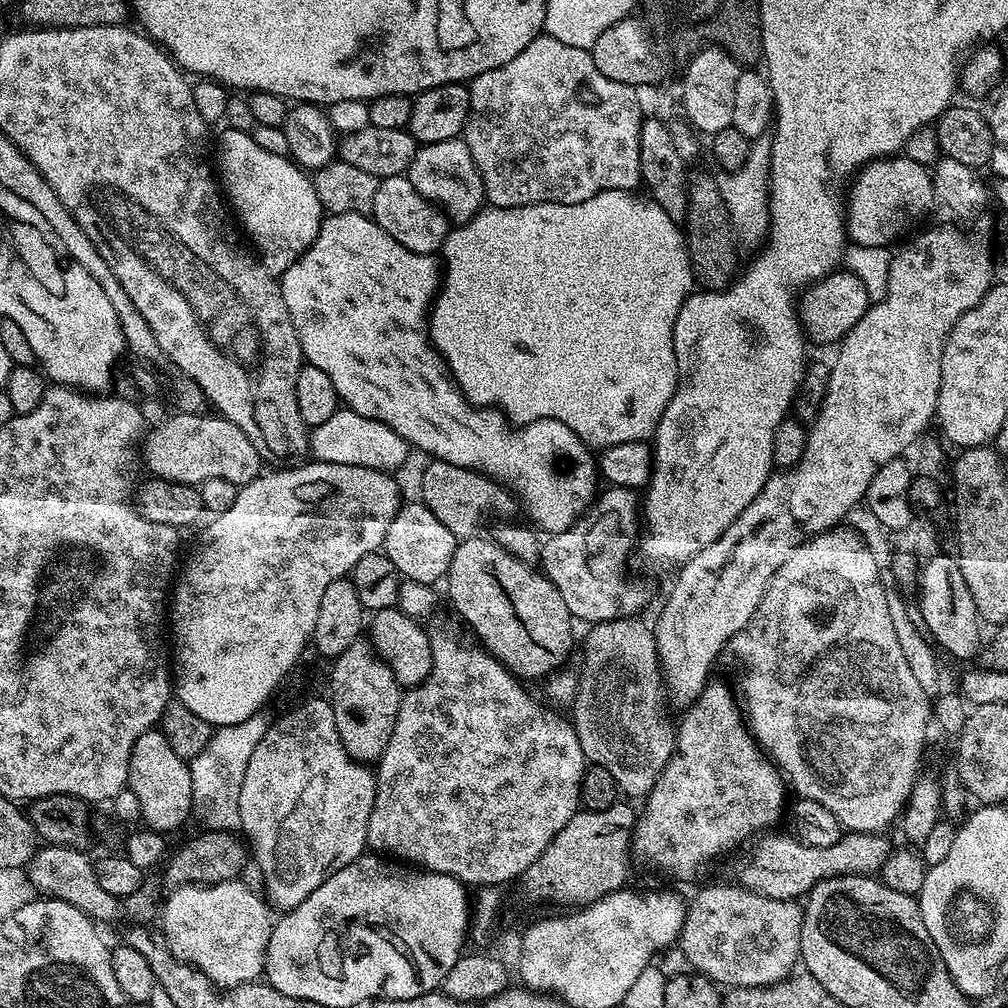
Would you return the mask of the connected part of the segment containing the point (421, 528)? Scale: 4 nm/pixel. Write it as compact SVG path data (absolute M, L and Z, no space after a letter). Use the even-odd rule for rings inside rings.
M423 502L416 504L401 503L400 509L390 522L390 530L386 530L386 538L382 551L394 562L404 580L413 580L419 584L435 585L435 580L443 581L448 574L450 558L454 558L454 550L458 537L450 534Z

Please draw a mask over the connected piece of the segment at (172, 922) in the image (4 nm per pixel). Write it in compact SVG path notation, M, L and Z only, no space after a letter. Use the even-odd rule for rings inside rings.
M242 879L223 880L217 884L187 884L173 888L162 904L162 931L168 948L177 960L193 964L210 982L221 990L231 990L237 984L251 984L261 979L264 951L270 942L274 912L261 893L250 890Z

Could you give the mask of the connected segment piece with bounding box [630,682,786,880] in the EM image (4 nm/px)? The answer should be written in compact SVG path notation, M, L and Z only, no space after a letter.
M709 682L698 698L687 705L688 713L676 728L676 750L649 790L643 801L644 812L642 808L632 829L631 855L652 868L661 868L676 880L698 879L723 852L771 829L768 827L778 823L780 815L786 812L786 781L752 737L734 692L733 696L726 685Z

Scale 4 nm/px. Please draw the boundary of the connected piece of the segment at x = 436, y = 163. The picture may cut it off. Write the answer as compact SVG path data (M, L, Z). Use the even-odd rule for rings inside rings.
M462 138L419 145L406 175L414 190L418 190L422 198L435 204L453 225L466 223L485 207L484 183L478 166Z

